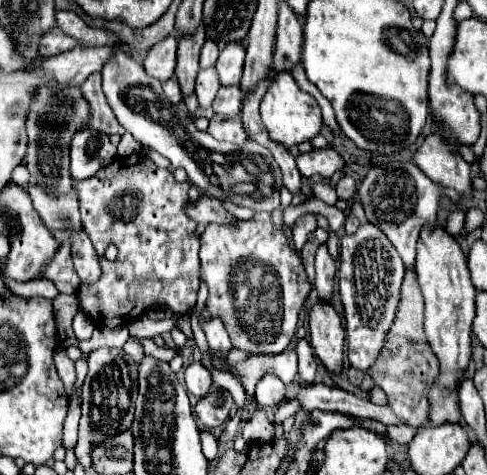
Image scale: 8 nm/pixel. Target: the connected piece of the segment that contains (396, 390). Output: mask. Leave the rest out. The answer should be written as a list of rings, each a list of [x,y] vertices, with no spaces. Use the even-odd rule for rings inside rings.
[[[408,268],[402,280],[402,288],[400,288],[400,302],[398,302],[396,318],[384,336],[384,346],[378,358],[368,368],[368,376],[378,388],[386,392],[388,406],[396,414],[396,418],[400,418],[406,426],[412,426],[412,428],[424,428],[428,424],[428,416],[430,416],[428,392],[434,386],[432,382],[436,382],[438,368],[440,368],[438,358],[434,356],[430,342],[426,340],[422,320],[424,320],[422,292],[418,286],[416,270]]]

